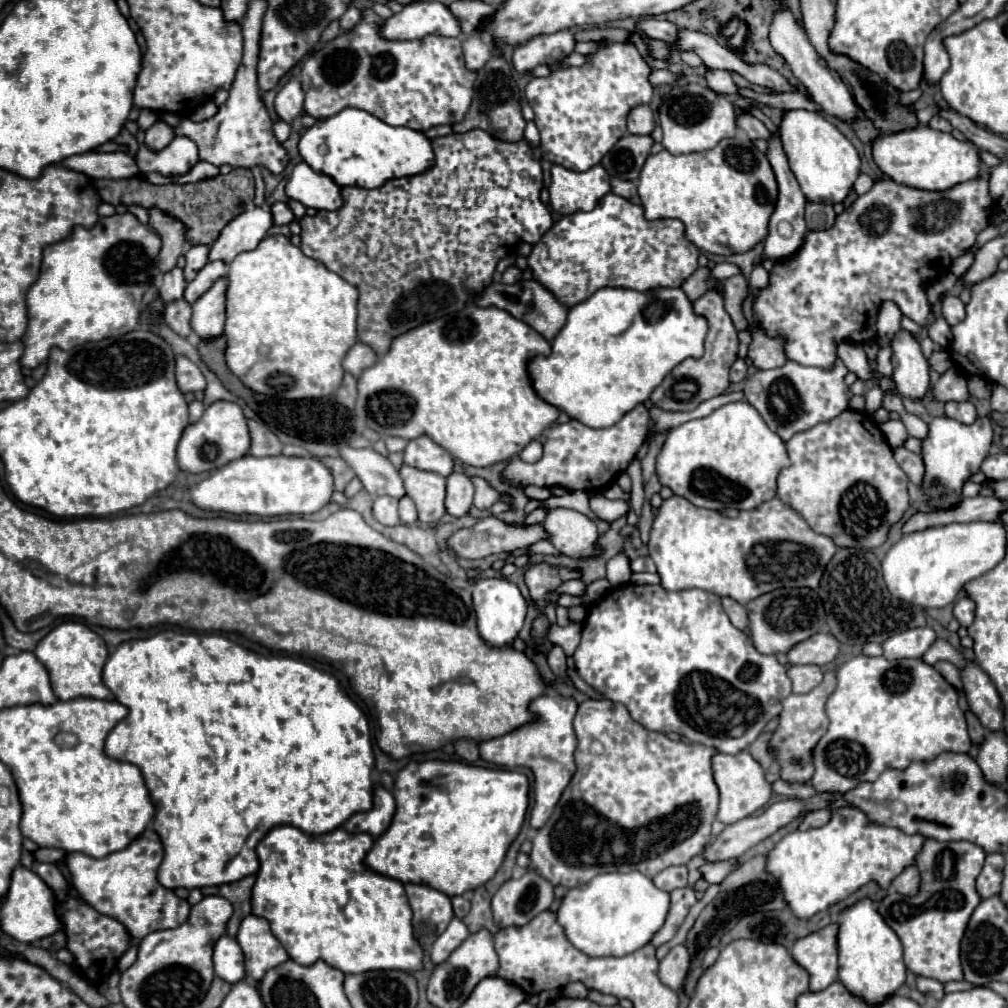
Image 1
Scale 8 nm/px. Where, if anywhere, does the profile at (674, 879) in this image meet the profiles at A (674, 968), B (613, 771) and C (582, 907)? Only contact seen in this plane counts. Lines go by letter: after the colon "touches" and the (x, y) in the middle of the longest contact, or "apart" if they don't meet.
A: apart
B: touches (668, 867)
C: touches (659, 887)

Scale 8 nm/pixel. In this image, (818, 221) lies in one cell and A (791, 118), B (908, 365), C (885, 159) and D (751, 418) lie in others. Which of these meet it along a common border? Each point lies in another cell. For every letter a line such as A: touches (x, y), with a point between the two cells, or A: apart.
A: touches (821, 201)
B: apart
C: apart
D: apart

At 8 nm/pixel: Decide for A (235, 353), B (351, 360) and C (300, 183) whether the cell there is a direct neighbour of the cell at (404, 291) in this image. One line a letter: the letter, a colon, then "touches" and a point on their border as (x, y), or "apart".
A: touches (344, 279)
B: touches (370, 347)
C: touches (339, 207)

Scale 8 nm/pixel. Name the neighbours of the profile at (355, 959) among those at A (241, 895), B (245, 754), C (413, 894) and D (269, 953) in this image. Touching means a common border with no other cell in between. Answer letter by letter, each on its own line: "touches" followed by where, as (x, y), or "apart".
A: touches (251, 894)
B: touches (290, 825)
C: touches (411, 919)
D: touches (272, 933)

